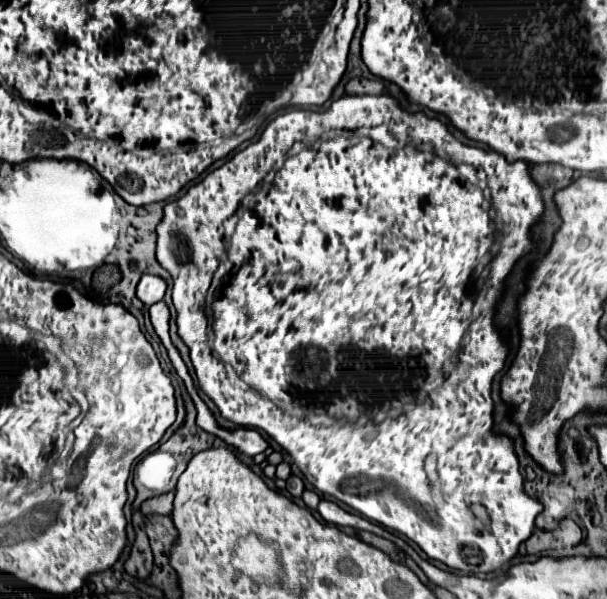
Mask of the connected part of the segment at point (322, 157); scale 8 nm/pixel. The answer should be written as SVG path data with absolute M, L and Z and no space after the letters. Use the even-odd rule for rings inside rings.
M383 93L383 95L343 95L341 99L333 101L331 107L327 111L323 111L323 113L309 111L309 109L291 109L287 113L281 113L277 119L273 119L265 127L265 131L261 133L257 143L247 145L243 151L235 153L225 165L221 165L219 169L211 171L203 181L191 185L189 191L177 203L169 201L165 205L165 215L161 219L161 223L157 225L157 261L173 277L173 305L177 309L179 337L185 341L185 345L191 351L191 361L193 361L193 367L195 367L195 375L197 375L199 387L217 405L217 409L221 411L221 415L227 421L233 421L237 425L245 425L245 427L251 427L251 429L261 429L267 435L271 435L293 457L293 463L301 469L301 473L305 475L305 479L313 487L317 487L321 493L329 493L337 501L343 501L351 509L357 509L357 513L361 513L365 519L383 523L385 527L403 533L405 537L415 541L431 559L441 561L441 563L445 563L451 569L459 569L459 571L467 571L467 573L489 573L489 571L499 569L503 563L511 561L517 555L519 545L525 539L529 539L529 535L533 533L535 517L543 509L543 505L539 501L531 499L525 493L525 489L523 489L523 477L519 473L519 459L515 455L515 441L511 437L507 437L507 435L499 435L499 433L493 431L493 409L495 409L495 403L493 403L493 397L491 397L491 385L493 385L495 375L505 367L505 361L507 361L507 355L509 355L509 331L507 329L491 329L489 333L482 333L479 320L474 319L479 318L479 307L477 307L479 291L476 292L477 294L473 293L473 281L477 283L479 275L489 265L489 274L486 277L485 284L486 289L493 286L503 292L504 280L515 269L517 261L521 257L525 257L527 253L531 253L531 251L541 247L541 241L531 237L531 229L539 223L543 213L545 213L545 201L541 197L541 189L539 189L537 181L531 177L529 163L525 163L525 161L509 163L501 153L497 153L493 149L479 149L479 147L465 145L459 139L455 139L455 135L449 131L449 127L445 123L441 125L439 119L427 117L421 111L419 113L405 111L399 105L399 101L393 95L389 95L389 93ZM301 129L305 129L305 137L315 135L317 141L315 139L309 141L311 145L303 147L297 155L287 157L287 151L293 147L295 141L307 141L307 139L293 137L293 133L301 133ZM329 129L338 129L338 135L346 137L319 139ZM419 143L433 143L437 149L441 149L442 157L439 157L439 155L433 157L431 151L421 151L419 147L415 147ZM449 159L453 159L457 163L469 163L469 165L473 165L477 169L479 179L485 179L489 189L491 189L491 203L483 195L483 189L479 185L471 185L471 183L467 183L467 181L463 181L459 177L457 165L453 161L449 161ZM277 163L281 165L281 169L275 171L273 181L271 183L263 181L269 175L269 171L273 171L277 167ZM249 193L253 193L251 203L249 203L247 209L243 209L241 212L241 219L239 219L235 231L229 239L229 255L227 255L227 261L225 261L229 279L223 285L221 299L215 303L215 307L219 307L219 309L213 315L213 325L215 325L213 327L213 343L209 345L208 334L210 328L207 325L207 316L205 309L203 309L203 303L205 303L205 293L207 293L207 289L211 285L211 279L213 279L213 273L215 273L215 269L219 265L219 255L221 255L221 249L223 249L223 221L227 217L231 217L239 209L241 199L245 195L249 195ZM491 205L493 205L493 209L497 213L495 215L497 231L501 231L501 245L497 247L497 253L493 255L493 261L491 261L491 247L495 243L495 225L493 225L493 219L491 219ZM429 345L431 347L441 345L441 349L425 349ZM455 355L458 356L459 369L447 377L443 387L435 389L431 395L427 395L425 401L417 403L417 385L415 385L415 381L419 377L427 379L427 377L443 375L445 361L453 359ZM217 357L225 365L219 363ZM297 385L305 385L305 391L300 392ZM300 396L308 400L306 407L314 407L314 402L317 403L315 405L317 417L321 417L321 415L323 417L332 417L335 423L314 425L314 420L308 420L305 412L299 412ZM429 455L435 457L435 463L433 463L431 469L425 463Z

